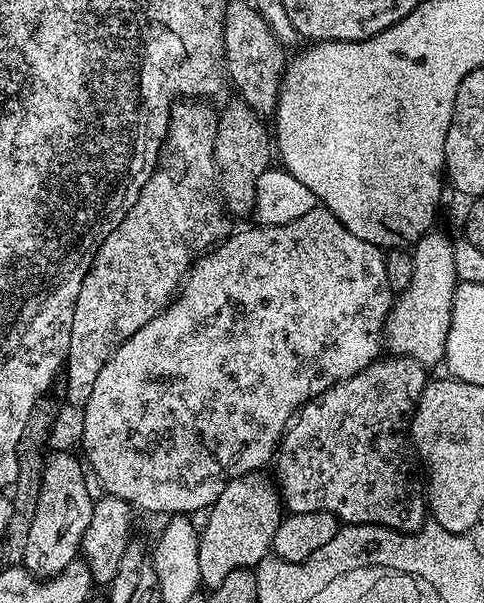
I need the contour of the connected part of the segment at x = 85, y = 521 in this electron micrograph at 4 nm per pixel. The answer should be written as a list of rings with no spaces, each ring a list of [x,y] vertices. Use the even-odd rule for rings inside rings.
[[[49,452],[44,459],[41,493],[34,511],[34,523],[30,523],[30,535],[26,535],[22,562],[23,568],[40,579],[60,576],[67,565],[77,560],[81,552],[80,541],[90,523],[94,497],[86,491],[86,469],[81,458],[76,457],[68,453]]]

